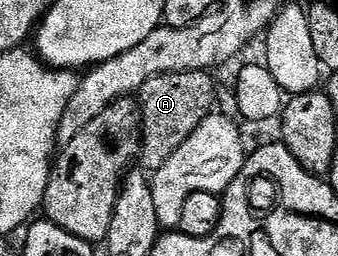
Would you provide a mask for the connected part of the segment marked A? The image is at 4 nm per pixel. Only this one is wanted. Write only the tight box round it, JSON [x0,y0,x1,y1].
[139,72,214,171]

